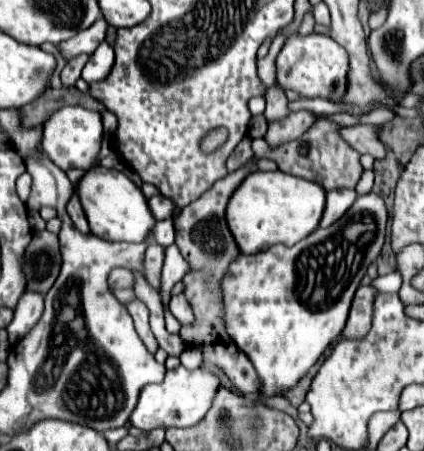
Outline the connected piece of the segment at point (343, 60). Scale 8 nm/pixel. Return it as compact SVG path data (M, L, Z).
M291 35L277 55L277 83L283 89L301 93L303 97L323 97L329 101L339 101L347 87L347 69L347 51L329 35Z

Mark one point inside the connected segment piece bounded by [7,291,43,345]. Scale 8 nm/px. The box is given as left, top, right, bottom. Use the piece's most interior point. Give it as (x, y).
(28, 311)

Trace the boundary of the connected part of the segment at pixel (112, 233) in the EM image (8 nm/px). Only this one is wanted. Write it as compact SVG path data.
M93 165L79 179L75 193L79 195L81 207L87 215L93 235L105 241L127 241L127 243L141 243L147 239L147 235L149 237L153 235L151 229L155 225L155 217L147 207L147 199L141 193L141 189L121 171Z

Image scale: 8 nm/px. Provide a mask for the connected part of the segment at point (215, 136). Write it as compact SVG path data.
M225 129L211 131L211 135L207 135L207 139L203 141L203 149L205 149L205 151L213 151L213 149L219 147L221 143L225 143L225 139L227 139L227 131L225 131Z

